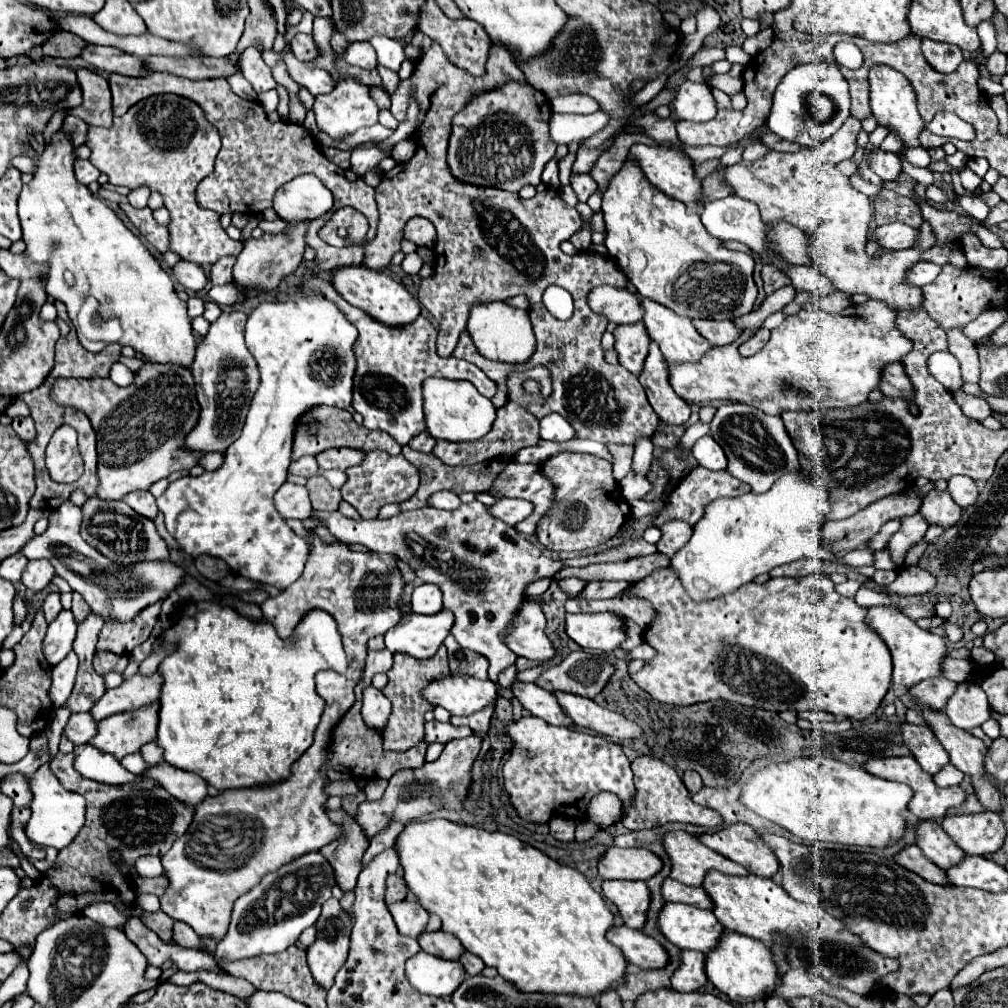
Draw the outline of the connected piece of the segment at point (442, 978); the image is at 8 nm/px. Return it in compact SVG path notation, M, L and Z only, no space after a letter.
M419 951L407 961L405 973L417 991L433 997L451 995L465 979L465 969L459 961L445 961L425 951Z

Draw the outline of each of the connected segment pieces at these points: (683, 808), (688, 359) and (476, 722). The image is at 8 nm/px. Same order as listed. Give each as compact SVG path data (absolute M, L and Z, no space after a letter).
M643 755L631 763L631 769L635 775L637 795L635 795L635 807L631 807L631 811L621 821L625 829L643 831L643 829L651 829L651 827L665 825L665 823L693 823L693 825L713 829L723 823L723 819L717 811L713 811L709 807L701 807L691 801L691 795L685 789L681 777L667 763L663 763L655 757Z
M643 299L643 309L647 333L661 347L669 363L697 363L713 347L699 335L691 319L679 317L675 311L651 299Z
M495 697L495 701L491 703L491 705L487 705L483 711L479 711L479 713L471 713L471 715L465 716L452 716L451 723L453 725L464 725L467 727L471 727L473 731L479 731L479 729L483 729L483 731L487 731L489 729L489 723L491 723L491 717L493 717L493 713L495 713L495 705L497 705L497 697Z

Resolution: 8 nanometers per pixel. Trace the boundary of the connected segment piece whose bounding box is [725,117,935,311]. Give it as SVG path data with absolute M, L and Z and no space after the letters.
M849 117L841 129L821 147L817 149L801 149L797 153L779 153L779 151L769 151L767 157L759 159L759 161L741 161L737 165L731 165L725 169L725 181L733 187L735 195L743 195L743 199L749 199L753 203L759 205L761 209L761 219L765 223L769 223L771 219L783 219L787 223L795 223L799 225L799 229L811 233L811 237L815 239L815 249L819 251L819 259L815 263L815 267L827 275L827 279L837 285L841 291L855 295L855 293L865 293L871 299L879 299L885 301L889 307L893 307L893 311L901 311L903 307L921 307L921 289L913 287L911 283L907 283L907 271L915 265L915 261L919 261L919 255L923 249L933 247L935 243L935 235L931 231L929 223L923 223L919 227L919 235L923 235L923 239L919 239L919 247L913 249L901 249L897 251L883 252L878 256L870 257L865 251L867 245L867 227L869 227L869 219L873 215L873 207L869 197L865 197L863 193L855 191L849 185L849 177L837 171L837 163L851 159L857 147L857 135L861 131L861 123L853 117Z

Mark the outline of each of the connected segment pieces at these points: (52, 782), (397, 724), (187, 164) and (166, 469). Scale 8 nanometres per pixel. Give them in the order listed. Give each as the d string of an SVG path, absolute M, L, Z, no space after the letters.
M45 763L37 773L33 773L29 777L29 789L33 793L33 801L31 801L31 811L33 813L31 813L31 819L25 827L27 837L33 843L43 845L43 847L55 847L55 849L67 847L85 823L85 813L83 813L85 811L85 801L83 801L83 797L63 789L61 783L51 773L49 763Z
M443 645L435 653L435 657L425 659L425 661L415 659L407 653L395 653L393 667L387 671L389 683L383 689L385 697L393 705L387 731L383 733L385 751L407 751L423 741L423 713L431 711L431 707L427 707L427 703L423 703L423 699L419 699L419 691L423 691L423 687L427 687L427 683L431 683L431 679L435 679L435 675L443 675L443 671L449 671L447 649Z
M163 93L163 95L151 95L137 105L133 105L123 117L115 117L113 127L103 128L89 126L89 141L87 141L91 156L89 161L109 177L109 183L113 185L125 185L129 189L137 189L141 185L149 187L151 191L159 191L165 207L171 213L171 251L179 253L185 261L193 261L197 265L213 265L225 255L239 255L241 253L241 241L233 241L225 229L219 223L219 213L205 211L195 201L195 189L201 179L205 179L213 171L215 157L221 149L221 137L219 131L205 119L201 107L185 97Z
M145 363L129 387L117 387L111 379L61 379L53 387L53 399L61 405L71 405L77 411L83 411L97 431L99 487L95 497L99 499L119 501L131 491L149 489L155 481L197 465L199 455L191 455L191 451L181 449L183 439L199 419L199 403L195 399L195 383L189 369Z

